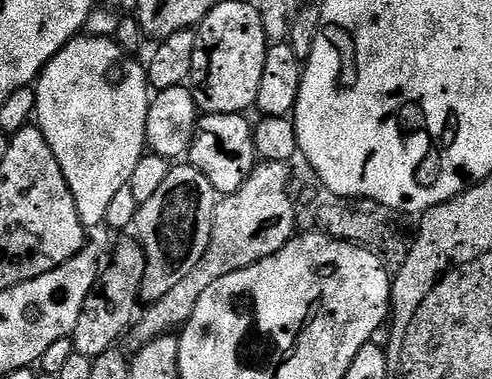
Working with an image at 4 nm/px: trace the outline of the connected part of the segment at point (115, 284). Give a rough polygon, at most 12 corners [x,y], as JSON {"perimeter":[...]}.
{"perimeter":[[122,241],[86,296],[72,334],[91,359],[140,313],[146,256]]}

